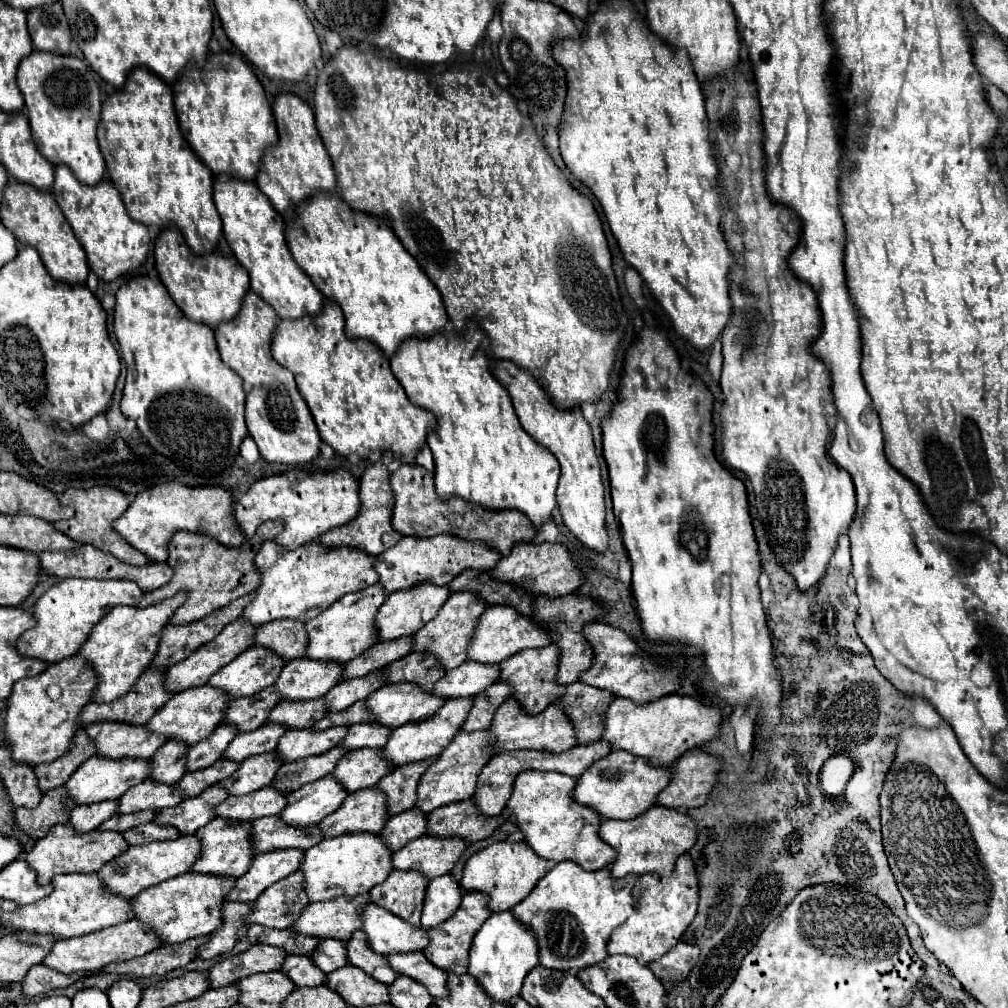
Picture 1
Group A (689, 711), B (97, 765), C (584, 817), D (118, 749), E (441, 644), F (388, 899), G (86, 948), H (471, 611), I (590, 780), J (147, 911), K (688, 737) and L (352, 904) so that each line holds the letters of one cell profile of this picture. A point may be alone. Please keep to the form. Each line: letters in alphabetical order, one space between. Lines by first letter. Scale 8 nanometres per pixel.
A K
B
C
D
E H
F
G
I
J
L

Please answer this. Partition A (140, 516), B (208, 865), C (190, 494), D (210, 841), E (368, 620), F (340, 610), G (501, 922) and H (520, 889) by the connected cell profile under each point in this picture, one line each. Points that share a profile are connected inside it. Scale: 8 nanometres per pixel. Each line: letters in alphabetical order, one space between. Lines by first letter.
A C
B D
E F
G
H

